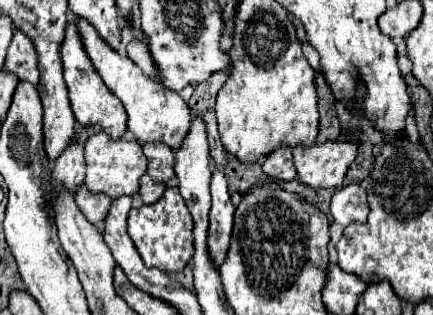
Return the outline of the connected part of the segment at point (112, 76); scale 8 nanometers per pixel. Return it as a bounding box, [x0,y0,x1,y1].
[78,21,192,147]

